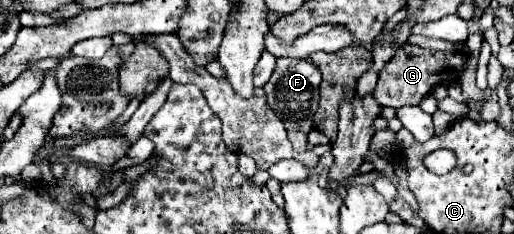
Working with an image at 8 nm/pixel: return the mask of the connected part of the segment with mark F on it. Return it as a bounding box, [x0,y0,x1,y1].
[263,57,321,133]

